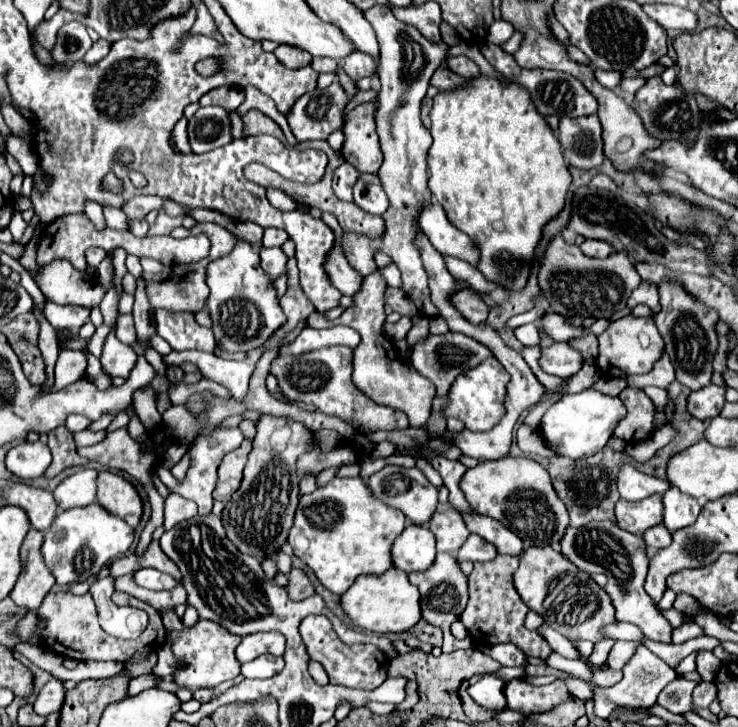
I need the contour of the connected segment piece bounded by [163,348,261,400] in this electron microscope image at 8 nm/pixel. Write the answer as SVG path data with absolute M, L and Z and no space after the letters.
M261 348L251 350L247 360L225 360L215 354L207 354L207 352L199 352L199 350L183 350L183 352L171 352L171 354L163 356L163 362L167 368L191 362L209 380L223 384L235 398L243 400L251 372L255 370L255 362L259 360L259 356L261 356Z

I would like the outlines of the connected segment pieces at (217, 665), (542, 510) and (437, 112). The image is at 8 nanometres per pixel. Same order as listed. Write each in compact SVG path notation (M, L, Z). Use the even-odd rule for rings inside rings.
M167 612L163 616L163 624L169 630L167 632L167 644L171 644L173 656L179 660L175 672L173 672L173 682L181 688L197 690L197 688L213 688L225 680L231 680L239 676L239 662L235 658L235 648L241 642L241 636L235 636L227 632L223 626L211 622L211 620L199 620L195 626L187 628L177 614Z
M505 456L501 460L481 462L465 472L461 490L475 512L507 524L507 528L511 528L521 540L535 546L557 546L569 526L567 506L559 500L547 470L531 458Z
M479 76L475 80L471 80L471 84L467 88L459 88L455 92L441 92L433 98L433 110L431 110L431 136L433 136L433 144L429 148L429 190L433 194L433 198L443 206L447 218L451 220L451 224L455 224L455 228L463 230L467 236L471 236L475 240L475 244L479 244L479 264L475 266L489 282L495 282L499 286L503 286L505 290L515 290L521 292L527 286L529 274L531 274L531 264L533 264L533 256L535 250L541 242L543 236L543 226L553 220L563 208L565 208L565 198L567 198L567 190L571 186L571 174L569 168L563 160L561 154L561 146L559 140L553 136L553 132L549 130L545 118L533 108L527 90L515 84L501 84L495 78L485 78Z

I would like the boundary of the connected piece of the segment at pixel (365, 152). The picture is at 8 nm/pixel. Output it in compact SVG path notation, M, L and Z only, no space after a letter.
M365 102L355 106L345 116L345 142L341 148L343 158L353 164L359 172L377 172L383 162L379 148L379 136L375 132L375 104Z

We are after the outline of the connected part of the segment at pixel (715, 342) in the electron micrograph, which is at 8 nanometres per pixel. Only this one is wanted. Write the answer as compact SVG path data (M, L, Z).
M671 278L659 282L659 296L661 296L661 312L653 320L657 324L659 334L665 340L665 352L669 354L675 366L677 380L691 390L701 390L703 386L711 384L713 376L713 358L719 348L719 336L717 336L719 314L717 310L705 306L701 300L689 294L681 282Z

